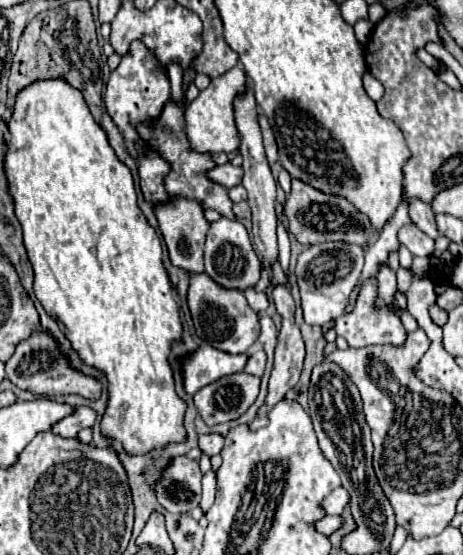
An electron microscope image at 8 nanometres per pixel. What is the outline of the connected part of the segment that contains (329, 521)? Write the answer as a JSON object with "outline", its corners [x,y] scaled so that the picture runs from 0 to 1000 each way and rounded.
{"outline":[[[702,930],[698,937],[685,941],[685,955],[702,966],[715,966],[719,959],[728,959],[737,948],[745,944],[745,937],[737,930]]]}

